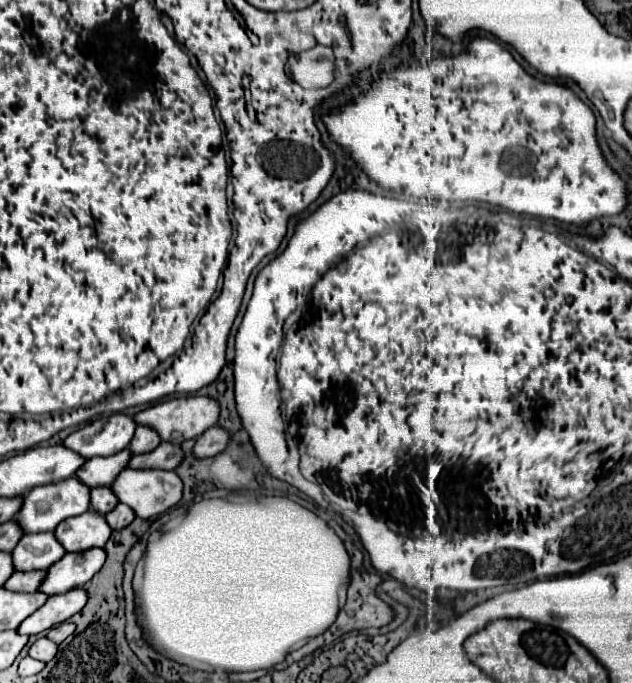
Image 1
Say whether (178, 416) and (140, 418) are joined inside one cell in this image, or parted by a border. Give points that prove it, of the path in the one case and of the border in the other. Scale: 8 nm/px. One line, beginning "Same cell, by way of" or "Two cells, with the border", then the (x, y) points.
Same cell, by way of (161, 422)

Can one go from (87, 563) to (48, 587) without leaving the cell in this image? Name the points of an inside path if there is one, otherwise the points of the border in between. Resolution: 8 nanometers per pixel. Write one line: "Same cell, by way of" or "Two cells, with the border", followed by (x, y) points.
Same cell, by way of (87, 576)

